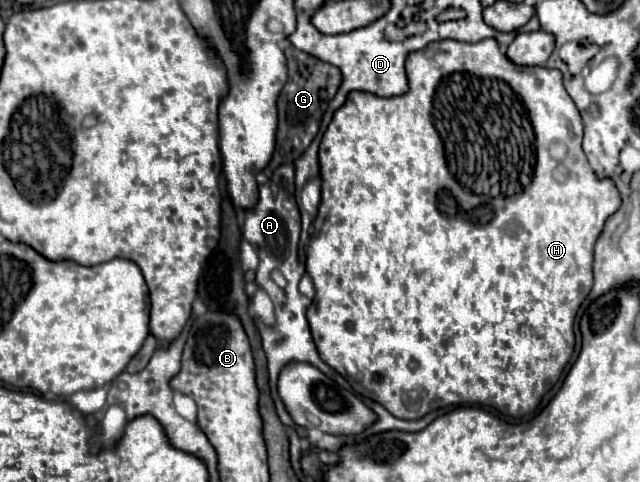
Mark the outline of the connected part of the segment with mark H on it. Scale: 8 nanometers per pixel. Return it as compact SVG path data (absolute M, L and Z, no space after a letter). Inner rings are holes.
M486 38L476 44L458 40L430 42L426 48L406 56L406 74L408 92L402 96L380 98L370 92L350 92L346 102L334 112L320 142L322 202L314 220L314 234L306 258L306 270L316 288L316 296L308 308L312 338L320 358L328 366L338 370L358 394L380 402L396 418L416 420L442 408L442 404L482 404L492 406L506 416L522 418L536 410L542 396L558 382L574 352L574 318L592 288L592 250L606 218L620 208L620 192L610 178L598 178L594 174L582 152L582 118L562 84L560 70L514 66L500 50L500 44L494 38ZM552 142L572 144L572 156L568 156L566 162L552 160L548 154Z

